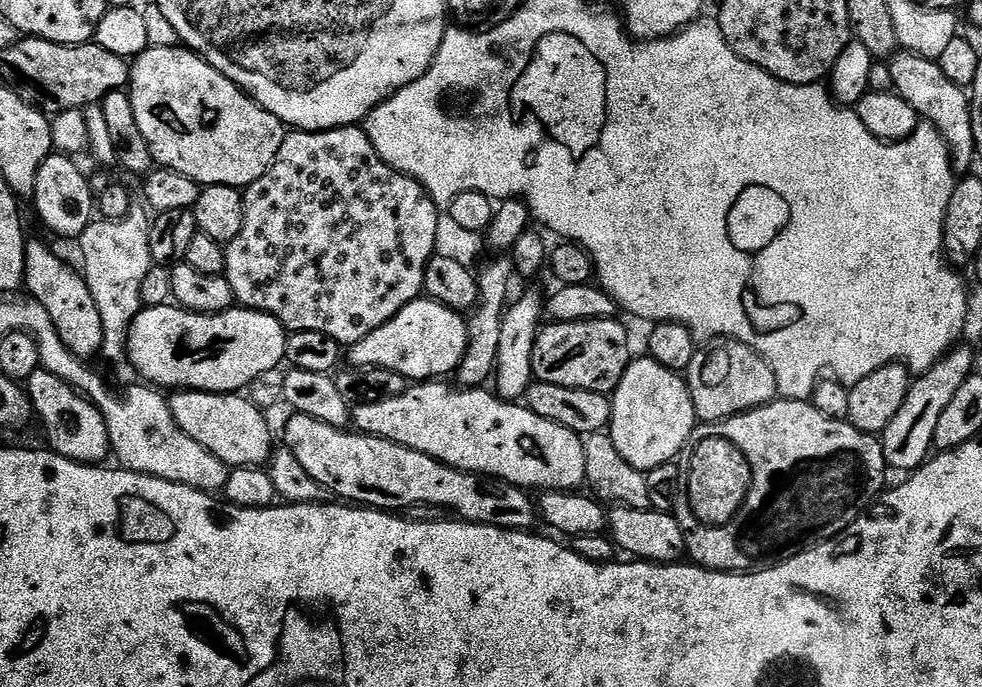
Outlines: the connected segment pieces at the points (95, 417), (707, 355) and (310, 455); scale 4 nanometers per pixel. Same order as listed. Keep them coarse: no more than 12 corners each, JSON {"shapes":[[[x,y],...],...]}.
{"shapes":[[[38,367],[26,382],[47,447],[100,466],[112,447],[95,404]],[[727,338],[686,373],[696,419],[715,424],[778,396],[774,370]],[[289,415],[283,447],[333,497],[449,508],[526,532],[525,489]]]}

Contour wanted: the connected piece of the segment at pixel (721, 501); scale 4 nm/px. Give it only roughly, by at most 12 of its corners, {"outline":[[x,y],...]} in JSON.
{"outline":[[728,439],[693,447],[684,488],[700,524],[730,523],[752,485]]}

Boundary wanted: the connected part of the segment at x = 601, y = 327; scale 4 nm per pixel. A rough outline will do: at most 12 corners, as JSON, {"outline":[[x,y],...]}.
{"outline":[[619,319],[545,323],[532,374],[611,394],[630,363]]}

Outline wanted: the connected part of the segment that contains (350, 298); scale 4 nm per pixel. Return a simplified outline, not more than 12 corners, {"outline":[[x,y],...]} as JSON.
{"outline":[[363,127],[243,189],[237,305],[351,346],[421,299],[441,209]]}

